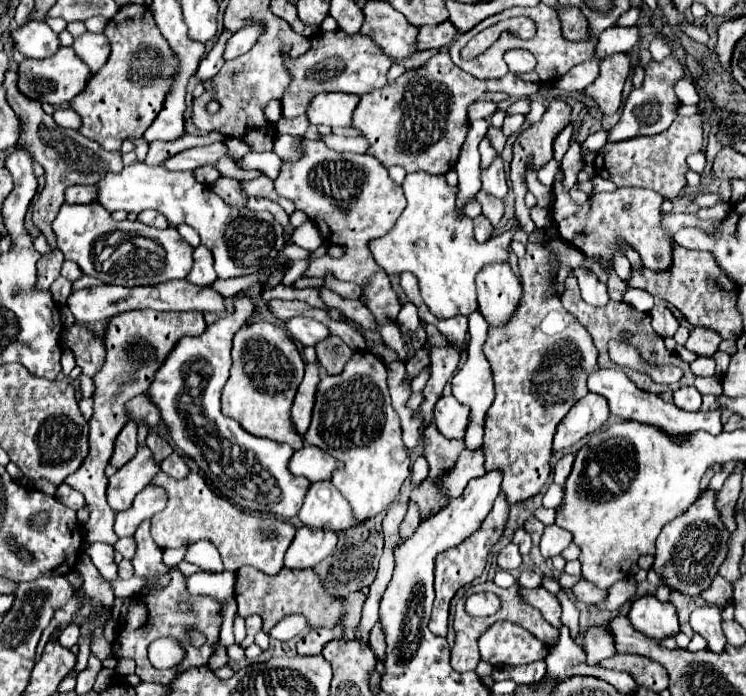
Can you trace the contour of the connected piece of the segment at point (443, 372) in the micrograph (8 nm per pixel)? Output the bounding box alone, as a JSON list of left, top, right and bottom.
[421,345,459,423]

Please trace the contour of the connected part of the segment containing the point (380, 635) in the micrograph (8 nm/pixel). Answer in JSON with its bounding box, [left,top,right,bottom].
[369,621,387,675]

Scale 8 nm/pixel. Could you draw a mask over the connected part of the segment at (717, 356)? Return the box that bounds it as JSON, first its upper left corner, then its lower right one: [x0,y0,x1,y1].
[713,351,730,376]

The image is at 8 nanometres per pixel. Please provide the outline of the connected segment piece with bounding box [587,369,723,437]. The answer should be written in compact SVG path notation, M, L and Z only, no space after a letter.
M597 369L597 371L589 373L587 389L591 393L603 395L609 401L609 409L613 415L617 415L621 419L631 419L631 421L653 425L653 427L661 429L663 433L667 433L669 437L685 437L685 435L693 435L695 431L707 431L711 435L719 435L723 431L723 425L719 419L721 409L707 411L707 413L683 411L683 409L675 407L673 403L665 403L657 395L649 395L649 393L637 389L635 383L621 369Z

